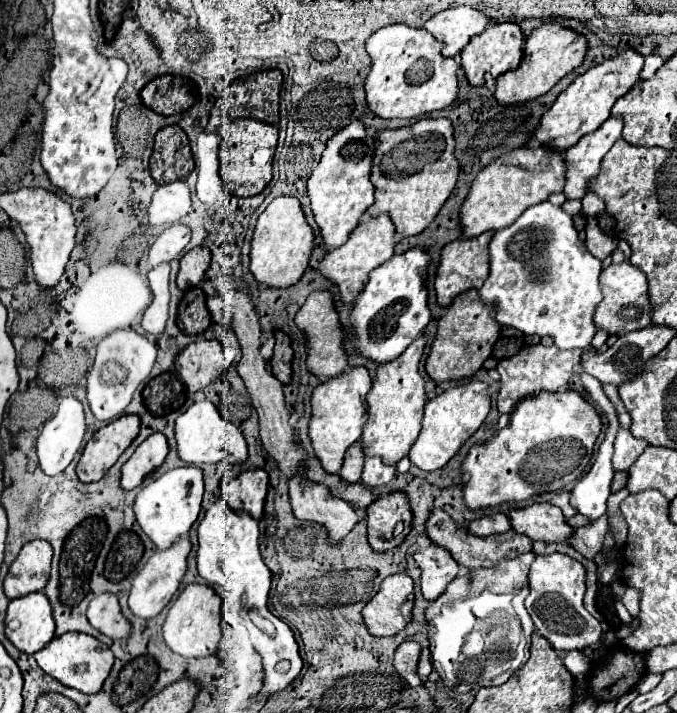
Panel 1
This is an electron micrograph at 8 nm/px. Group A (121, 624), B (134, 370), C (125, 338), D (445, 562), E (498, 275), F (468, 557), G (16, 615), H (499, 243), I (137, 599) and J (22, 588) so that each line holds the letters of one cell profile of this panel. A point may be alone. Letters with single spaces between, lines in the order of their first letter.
A
B C
D
E H
F
G
I
J

